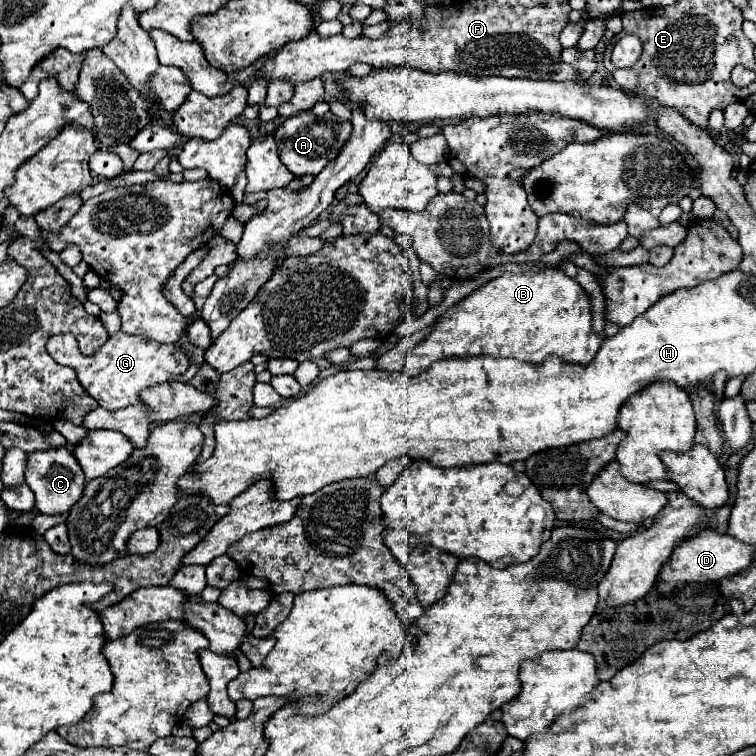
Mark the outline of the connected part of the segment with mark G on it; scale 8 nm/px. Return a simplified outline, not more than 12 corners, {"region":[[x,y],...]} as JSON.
{"region":[[71,334],[47,352],[105,410],[185,374],[179,344],[111,334],[91,356]]}

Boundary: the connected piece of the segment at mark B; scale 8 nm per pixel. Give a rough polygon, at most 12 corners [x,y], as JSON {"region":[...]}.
{"region":[[563,270],[511,274],[451,306],[403,374],[447,358],[587,366],[603,338]]}

